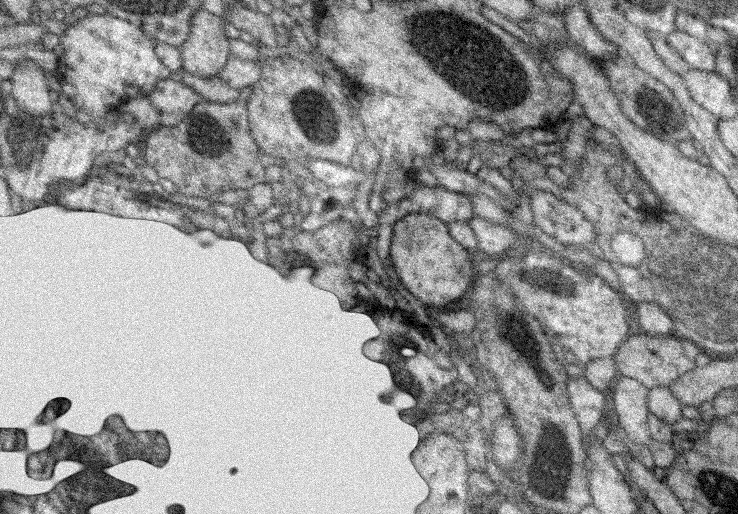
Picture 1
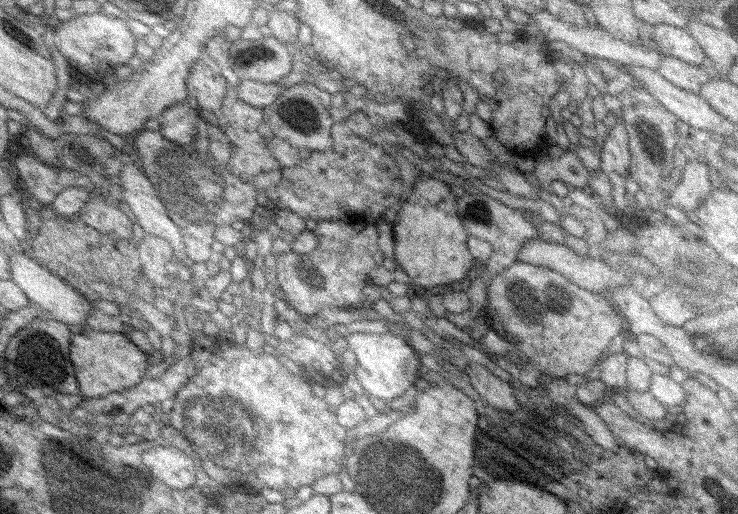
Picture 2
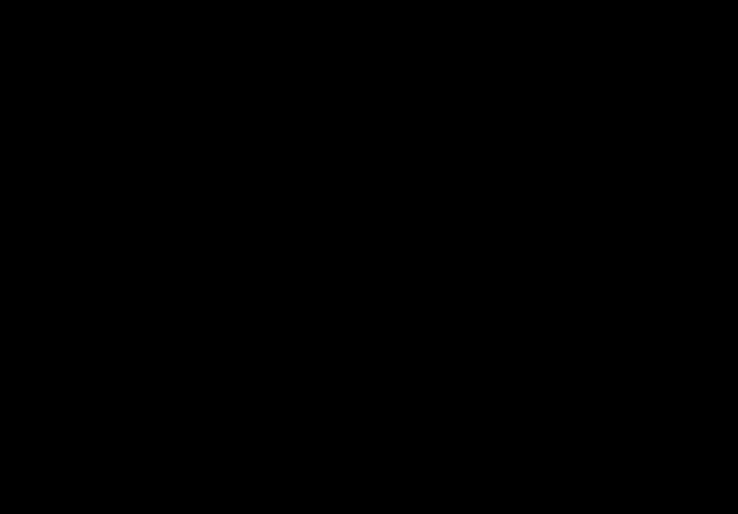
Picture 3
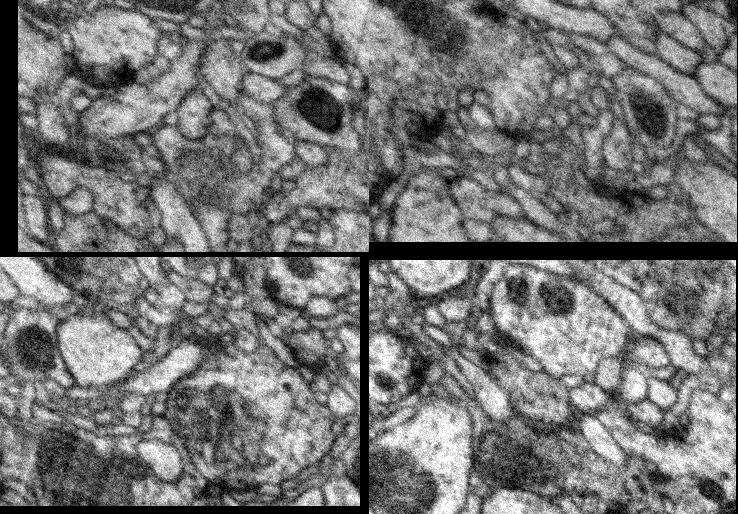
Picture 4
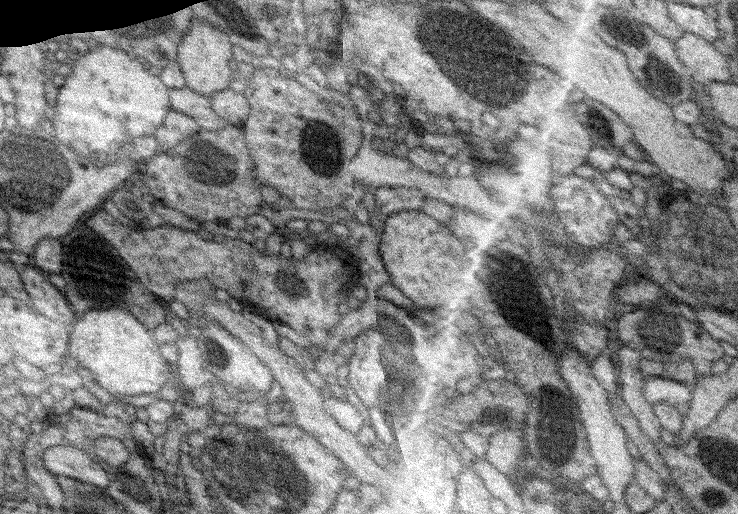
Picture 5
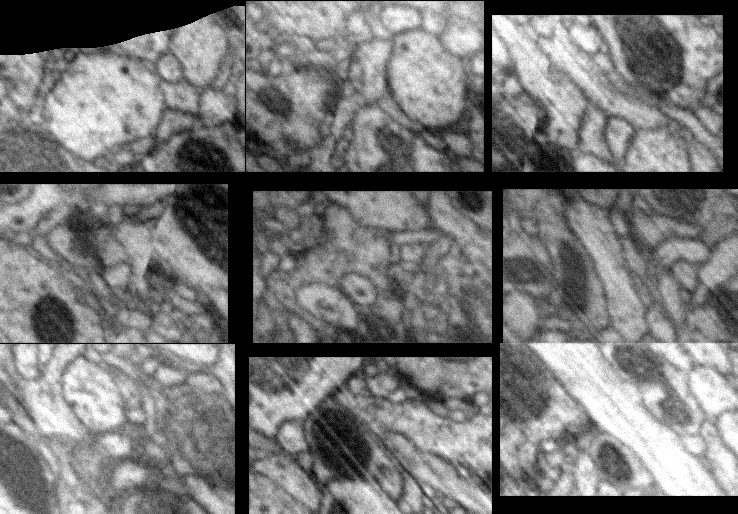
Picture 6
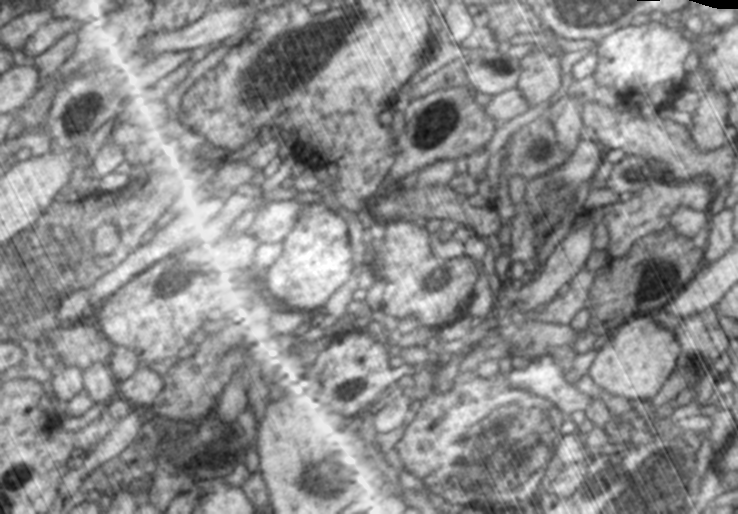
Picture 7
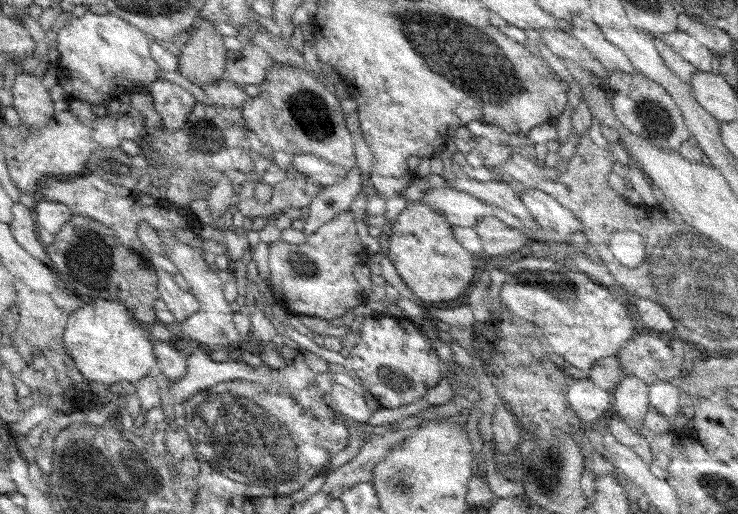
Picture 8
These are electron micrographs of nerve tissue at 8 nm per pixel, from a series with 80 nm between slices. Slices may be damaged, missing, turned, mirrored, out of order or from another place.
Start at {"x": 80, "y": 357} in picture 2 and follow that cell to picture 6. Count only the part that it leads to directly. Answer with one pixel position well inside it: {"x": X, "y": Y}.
{"x": 355, "y": 512}

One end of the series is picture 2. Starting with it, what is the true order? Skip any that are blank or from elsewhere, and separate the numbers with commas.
2, 4, 7, 8, 1, 5, 6

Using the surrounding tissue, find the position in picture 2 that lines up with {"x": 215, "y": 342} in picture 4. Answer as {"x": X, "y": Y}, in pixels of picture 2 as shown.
{"x": 225, "y": 350}

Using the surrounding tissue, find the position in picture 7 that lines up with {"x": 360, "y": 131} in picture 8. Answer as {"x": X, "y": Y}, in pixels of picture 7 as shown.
{"x": 382, "y": 141}

